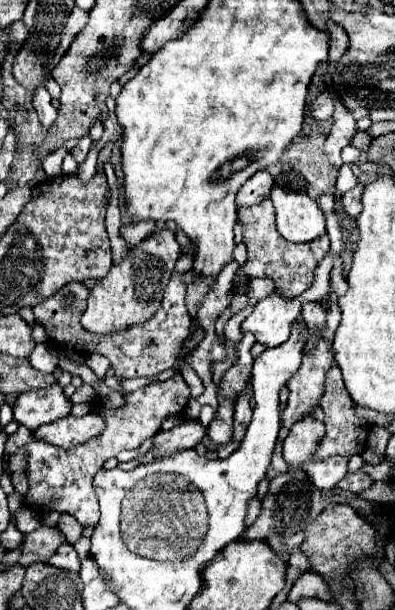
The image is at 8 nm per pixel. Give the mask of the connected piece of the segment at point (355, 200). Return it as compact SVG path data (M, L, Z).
M357 184L355 188L351 188L349 192L345 192L341 196L341 202L343 202L343 208L349 216L359 216L361 214L361 194L363 194L363 186Z

